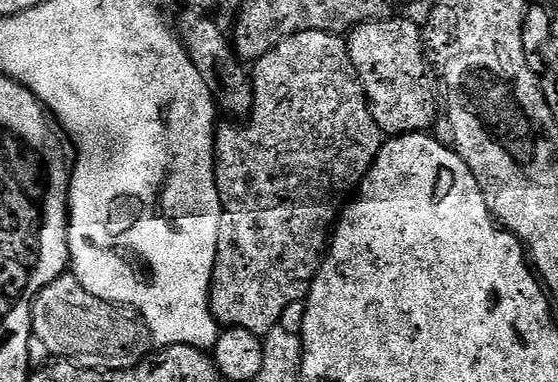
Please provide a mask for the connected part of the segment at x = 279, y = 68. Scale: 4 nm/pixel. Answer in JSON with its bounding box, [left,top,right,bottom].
[208,31,382,335]

